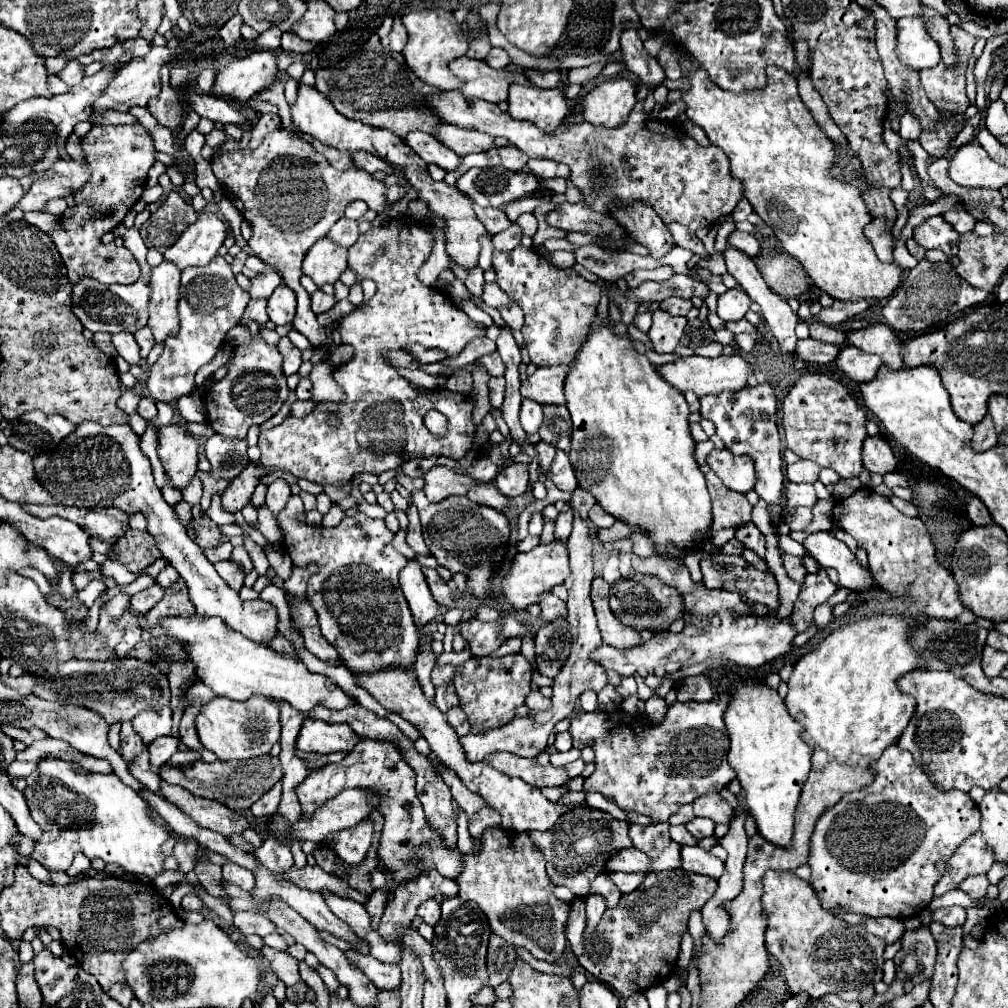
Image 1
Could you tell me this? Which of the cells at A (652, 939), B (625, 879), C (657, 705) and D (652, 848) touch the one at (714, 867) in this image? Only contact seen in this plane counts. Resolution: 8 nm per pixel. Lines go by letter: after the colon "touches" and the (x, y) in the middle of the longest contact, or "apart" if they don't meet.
A: touches (699, 873)
B: apart
C: apart
D: touches (680, 856)

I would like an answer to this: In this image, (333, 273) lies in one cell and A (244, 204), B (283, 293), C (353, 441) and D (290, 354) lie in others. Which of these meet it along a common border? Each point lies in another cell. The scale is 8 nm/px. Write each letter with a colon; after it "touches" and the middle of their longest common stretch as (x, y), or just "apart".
A: touches (307, 252)
B: apart
C: touches (346, 258)
D: apart

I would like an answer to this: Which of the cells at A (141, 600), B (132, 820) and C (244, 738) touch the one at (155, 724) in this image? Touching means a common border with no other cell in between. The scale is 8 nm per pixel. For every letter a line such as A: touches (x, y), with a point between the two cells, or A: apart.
A: apart
B: apart
C: apart

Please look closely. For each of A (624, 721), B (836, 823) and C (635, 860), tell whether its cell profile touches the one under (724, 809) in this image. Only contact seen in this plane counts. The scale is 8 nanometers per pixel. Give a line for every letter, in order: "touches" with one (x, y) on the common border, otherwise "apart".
A: touches (706, 794)
B: apart
C: apart

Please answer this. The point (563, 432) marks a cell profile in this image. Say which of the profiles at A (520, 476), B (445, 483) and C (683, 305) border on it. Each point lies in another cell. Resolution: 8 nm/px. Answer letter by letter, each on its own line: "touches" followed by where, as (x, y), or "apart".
A: apart
B: apart
C: apart

